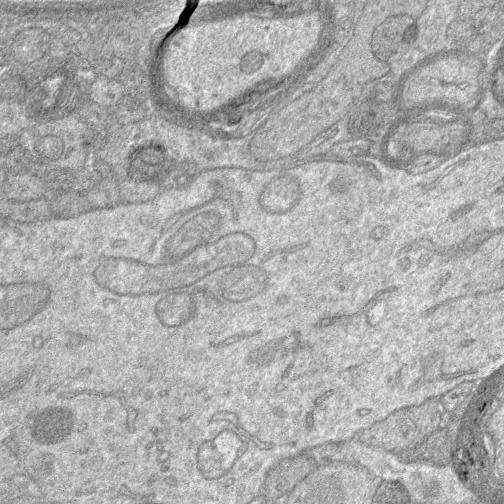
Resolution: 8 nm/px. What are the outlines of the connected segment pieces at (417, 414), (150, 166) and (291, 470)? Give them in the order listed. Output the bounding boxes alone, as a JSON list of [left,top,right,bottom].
[[357,397,446,453],[128,143,175,185],[260,453,315,503]]

